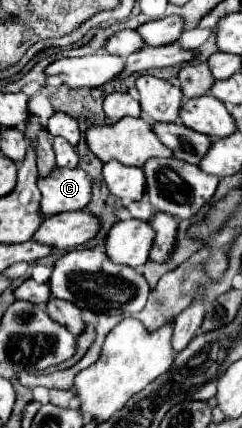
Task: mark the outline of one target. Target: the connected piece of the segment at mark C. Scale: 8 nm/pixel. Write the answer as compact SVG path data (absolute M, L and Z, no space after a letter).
M53 168L51 176L39 176L37 188L43 194L45 216L83 210L91 200L91 178L81 168Z

